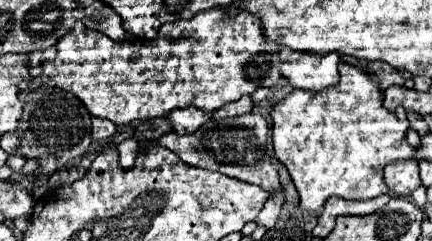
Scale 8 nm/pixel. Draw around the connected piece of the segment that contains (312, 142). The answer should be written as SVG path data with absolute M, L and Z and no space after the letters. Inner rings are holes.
M345 62L339 64L339 76L341 80L335 86L323 88L319 92L293 90L271 110L275 158L285 164L291 180L295 180L295 188L301 198L299 208L317 214L331 196L341 196L345 200L367 200L387 194L389 188L383 182L383 168L397 160L409 160L415 152L415 148L405 140L405 130L409 128L405 110L389 112L383 108L383 92L379 82L369 76L365 68Z

